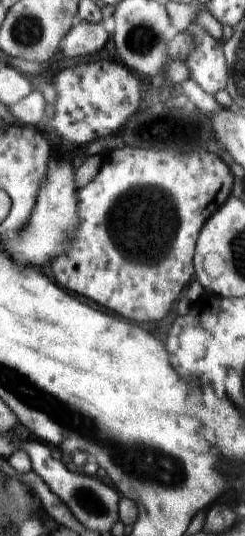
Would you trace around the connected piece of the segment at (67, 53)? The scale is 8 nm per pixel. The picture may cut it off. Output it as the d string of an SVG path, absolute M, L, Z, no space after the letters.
M79 22L66 36L60 55L69 59L89 57L101 51L108 43L109 35L100 23Z

